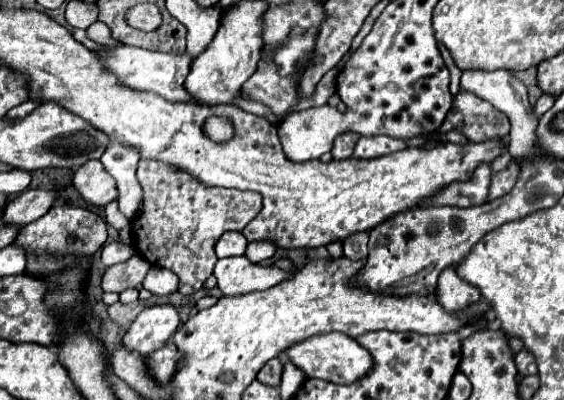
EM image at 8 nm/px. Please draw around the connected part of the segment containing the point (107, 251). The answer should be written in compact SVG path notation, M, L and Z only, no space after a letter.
M118 238L117 242L106 244L102 248L101 260L107 267L111 267L111 265L115 265L119 261L125 261L131 255L135 255L135 253L131 249L127 249L127 245L121 243L121 240Z

